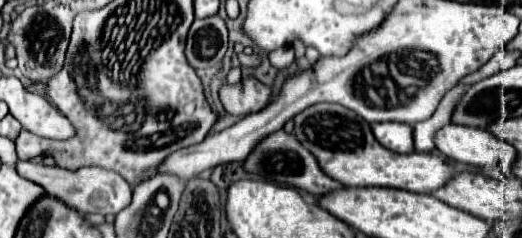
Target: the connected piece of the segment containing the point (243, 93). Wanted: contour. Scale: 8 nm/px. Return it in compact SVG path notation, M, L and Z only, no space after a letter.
M255 76L241 78L239 84L223 84L219 88L219 100L223 108L233 116L247 116L265 108L271 100L271 88L261 84Z

